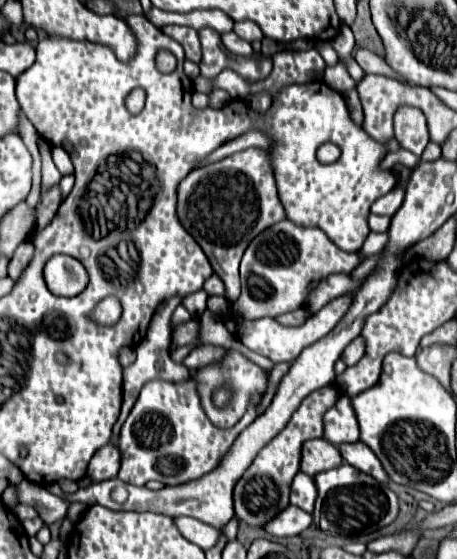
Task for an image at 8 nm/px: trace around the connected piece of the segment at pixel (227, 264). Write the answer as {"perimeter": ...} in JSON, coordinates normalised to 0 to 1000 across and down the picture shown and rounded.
{"perimeter":[[[540,265],[470,293],[427,301],[392,329],[387,383],[405,411],[453,454],[466,487],[488,501],[492,533],[501,540],[514,540],[527,519],[523,469],[536,444],[580,408],[611,394],[624,394],[624,379],[606,351],[589,275],[567,265]]]}

